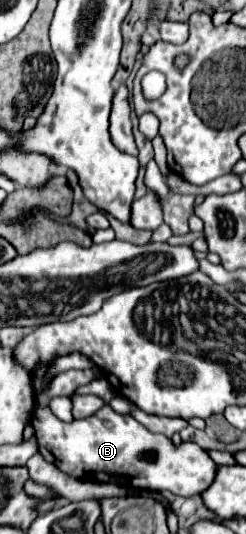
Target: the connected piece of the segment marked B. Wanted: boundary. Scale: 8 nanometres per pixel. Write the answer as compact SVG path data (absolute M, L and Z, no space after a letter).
M108 404L90 418L60 422L50 408L36 408L34 430L38 452L78 480L112 482L134 490L168 490L178 496L196 496L206 490L214 478L218 464L194 442L182 442L178 448L162 436L148 432L130 414L118 414Z

